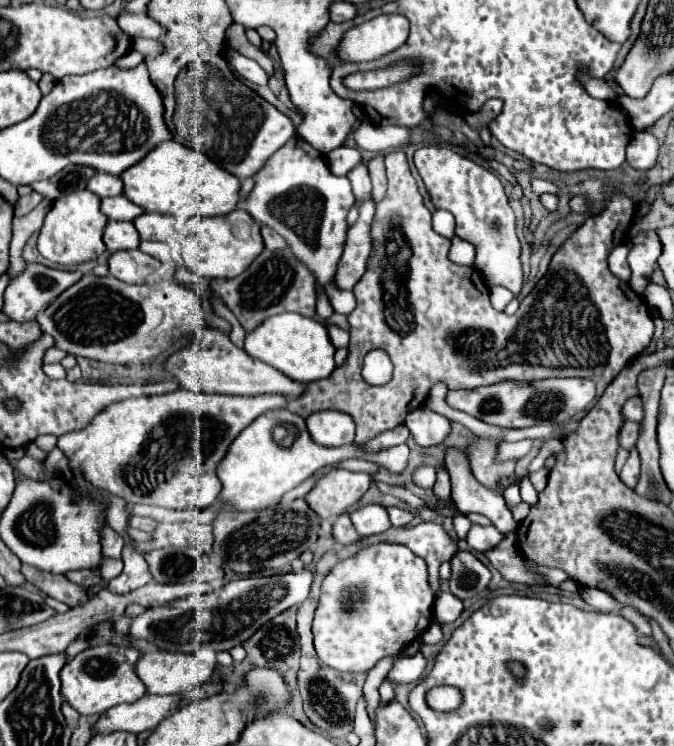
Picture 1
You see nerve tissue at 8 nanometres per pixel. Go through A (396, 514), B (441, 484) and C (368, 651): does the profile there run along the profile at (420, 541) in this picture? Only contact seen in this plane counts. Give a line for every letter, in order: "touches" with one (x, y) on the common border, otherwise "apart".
A: touches (399, 527)
B: apart
C: touches (413, 553)

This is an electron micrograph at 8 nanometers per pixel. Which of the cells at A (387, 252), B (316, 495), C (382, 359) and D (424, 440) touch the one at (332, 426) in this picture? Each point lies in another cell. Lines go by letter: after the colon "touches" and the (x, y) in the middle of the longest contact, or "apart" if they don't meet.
A: touches (341, 411)
B: apart
C: apart
D: apart

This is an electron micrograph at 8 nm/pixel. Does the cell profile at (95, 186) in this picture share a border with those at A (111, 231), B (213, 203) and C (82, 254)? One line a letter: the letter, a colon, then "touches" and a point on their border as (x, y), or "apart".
A: apart
B: touches (122, 184)
C: touches (94, 193)

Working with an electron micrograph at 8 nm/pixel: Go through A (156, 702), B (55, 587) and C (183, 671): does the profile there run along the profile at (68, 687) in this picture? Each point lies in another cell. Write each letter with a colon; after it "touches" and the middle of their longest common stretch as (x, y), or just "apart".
A: touches (122, 703)
B: apart
C: touches (138, 675)

